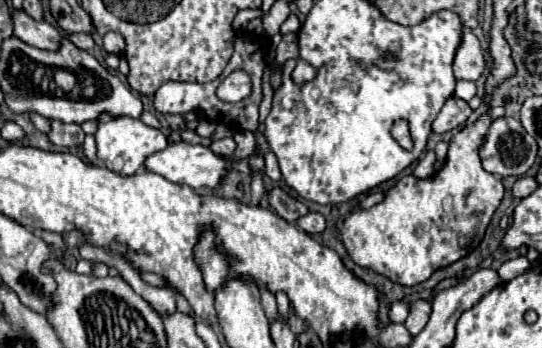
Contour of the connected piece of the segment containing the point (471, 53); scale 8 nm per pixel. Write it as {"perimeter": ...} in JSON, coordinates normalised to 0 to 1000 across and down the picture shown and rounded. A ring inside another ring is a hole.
{"perimeter":[[[856,80],[852,126],[841,149],[838,172],[838,218],[841,230],[871,230],[878,236],[893,213],[897,178],[893,178],[893,144],[882,121],[882,109],[871,98],[871,86]]]}

